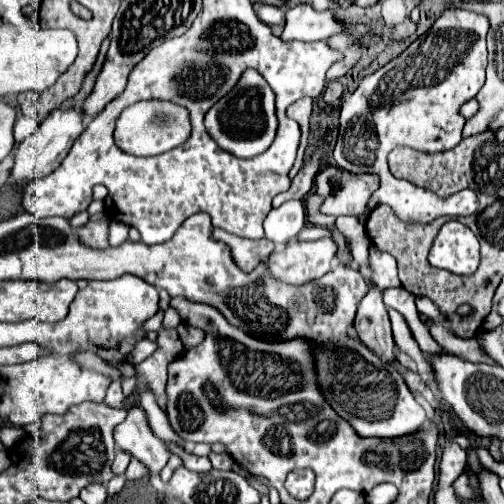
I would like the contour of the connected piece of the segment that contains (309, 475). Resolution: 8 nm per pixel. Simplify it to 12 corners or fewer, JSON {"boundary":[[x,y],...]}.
{"boundary":[[296,469],[286,479],[286,489],[298,499],[308,499],[314,473]]}

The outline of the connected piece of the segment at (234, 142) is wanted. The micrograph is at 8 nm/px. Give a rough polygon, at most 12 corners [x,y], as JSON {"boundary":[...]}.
{"boundary":[[248,69],[204,117],[236,157],[264,153],[276,135],[270,85]]}

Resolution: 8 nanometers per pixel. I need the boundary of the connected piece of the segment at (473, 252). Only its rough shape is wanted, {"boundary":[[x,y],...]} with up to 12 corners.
{"boundary":[[458,219],[444,223],[428,263],[470,275],[480,263],[477,235]]}

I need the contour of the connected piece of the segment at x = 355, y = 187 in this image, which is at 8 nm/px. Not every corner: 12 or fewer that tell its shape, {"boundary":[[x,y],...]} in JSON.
{"boundary":[[326,165],[314,177],[320,213],[360,217],[378,177]]}

